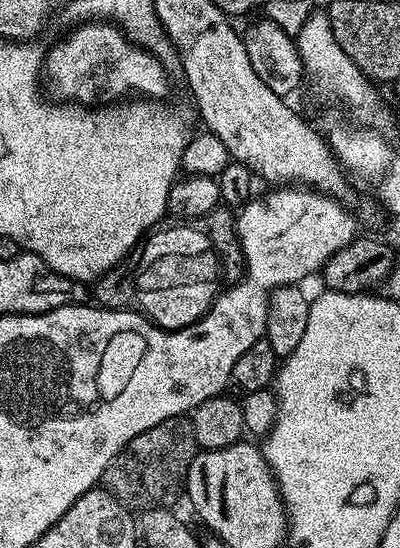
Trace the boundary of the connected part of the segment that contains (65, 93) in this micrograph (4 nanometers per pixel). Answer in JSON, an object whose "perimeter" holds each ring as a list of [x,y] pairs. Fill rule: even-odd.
{"perimeter":[[[96,18],[84,22],[81,28],[76,28],[65,40],[60,40],[53,46],[42,60],[42,76],[48,79],[48,88],[55,99],[60,102],[71,102],[76,106],[112,106],[123,96],[133,92],[136,98],[152,98],[148,96],[164,96],[168,92],[168,72],[158,57],[152,56],[149,49],[129,40],[123,27],[112,22]]]}

